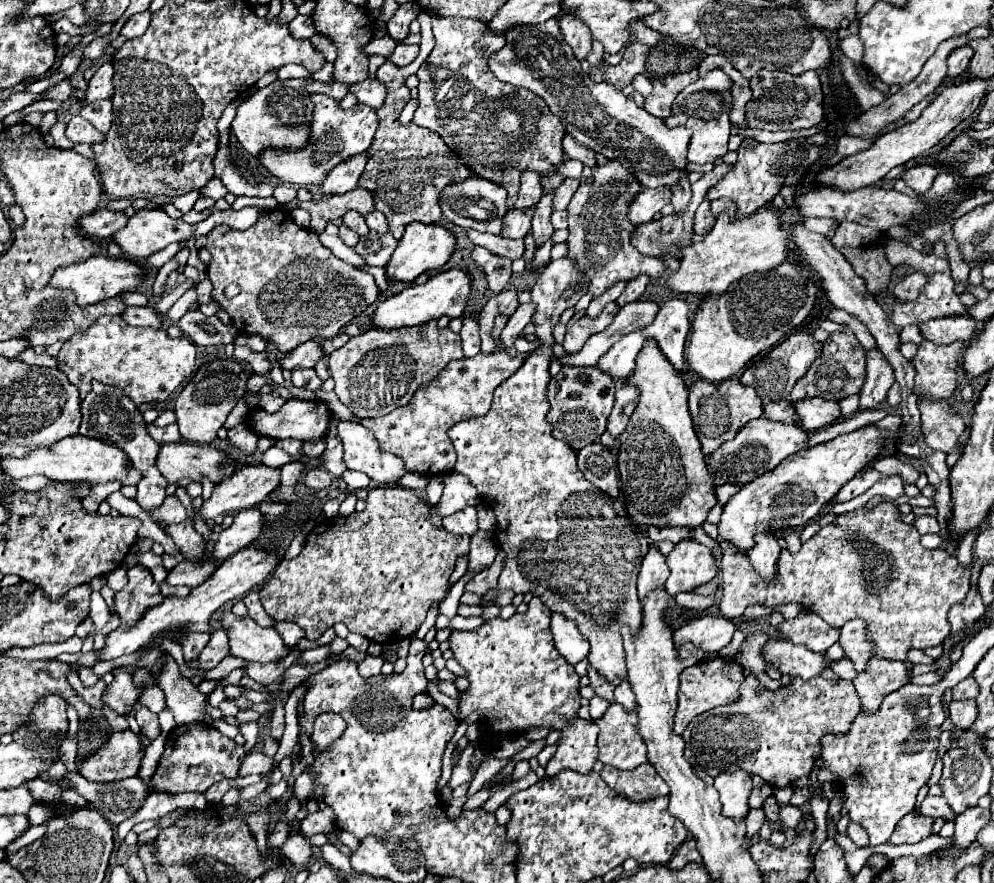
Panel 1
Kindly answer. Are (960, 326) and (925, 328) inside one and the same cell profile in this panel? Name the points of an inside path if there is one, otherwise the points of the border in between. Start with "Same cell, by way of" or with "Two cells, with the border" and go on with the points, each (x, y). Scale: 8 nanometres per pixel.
Same cell, by way of (942, 322)

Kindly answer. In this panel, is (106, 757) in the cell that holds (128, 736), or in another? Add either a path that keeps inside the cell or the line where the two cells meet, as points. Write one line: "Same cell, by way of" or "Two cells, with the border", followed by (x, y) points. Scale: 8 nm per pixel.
Same cell, by way of (117, 749)

